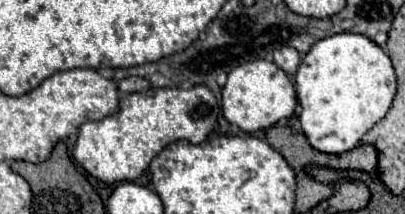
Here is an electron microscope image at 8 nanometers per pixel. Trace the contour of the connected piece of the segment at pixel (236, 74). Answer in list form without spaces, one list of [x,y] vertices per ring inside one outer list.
[[[256,59],[234,67],[228,73],[226,85],[222,89],[222,113],[226,121],[238,125],[246,133],[256,133],[268,129],[284,117],[290,117],[296,107],[296,89],[288,75],[272,61]]]

